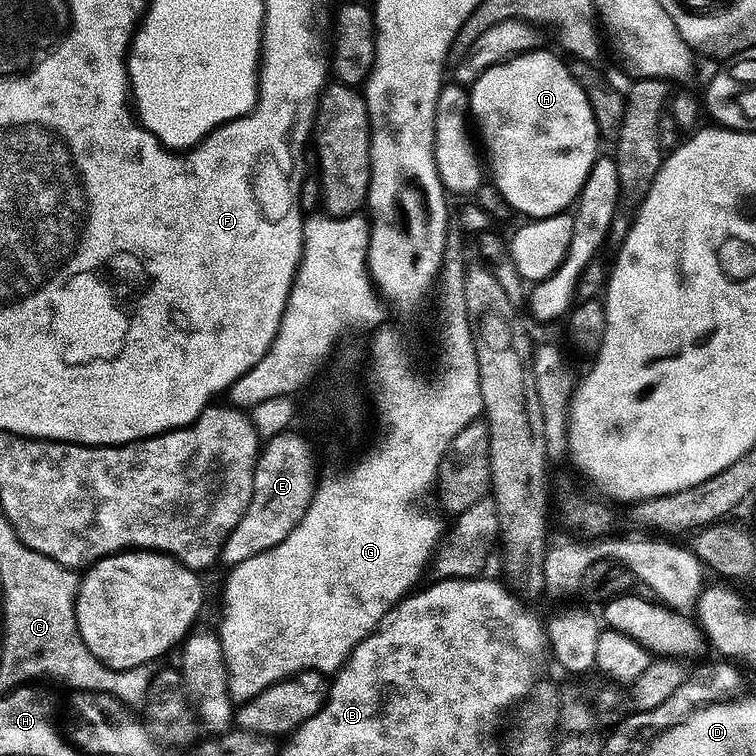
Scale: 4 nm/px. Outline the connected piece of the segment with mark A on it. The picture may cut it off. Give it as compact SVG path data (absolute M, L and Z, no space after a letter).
M531 51L494 65L470 88L470 116L486 153L491 183L493 180L501 198L514 211L528 216L524 218L529 221L567 213L577 203L602 152L602 137L594 122L594 110L590 110L590 102L582 86L578 86L571 67L542 51Z

